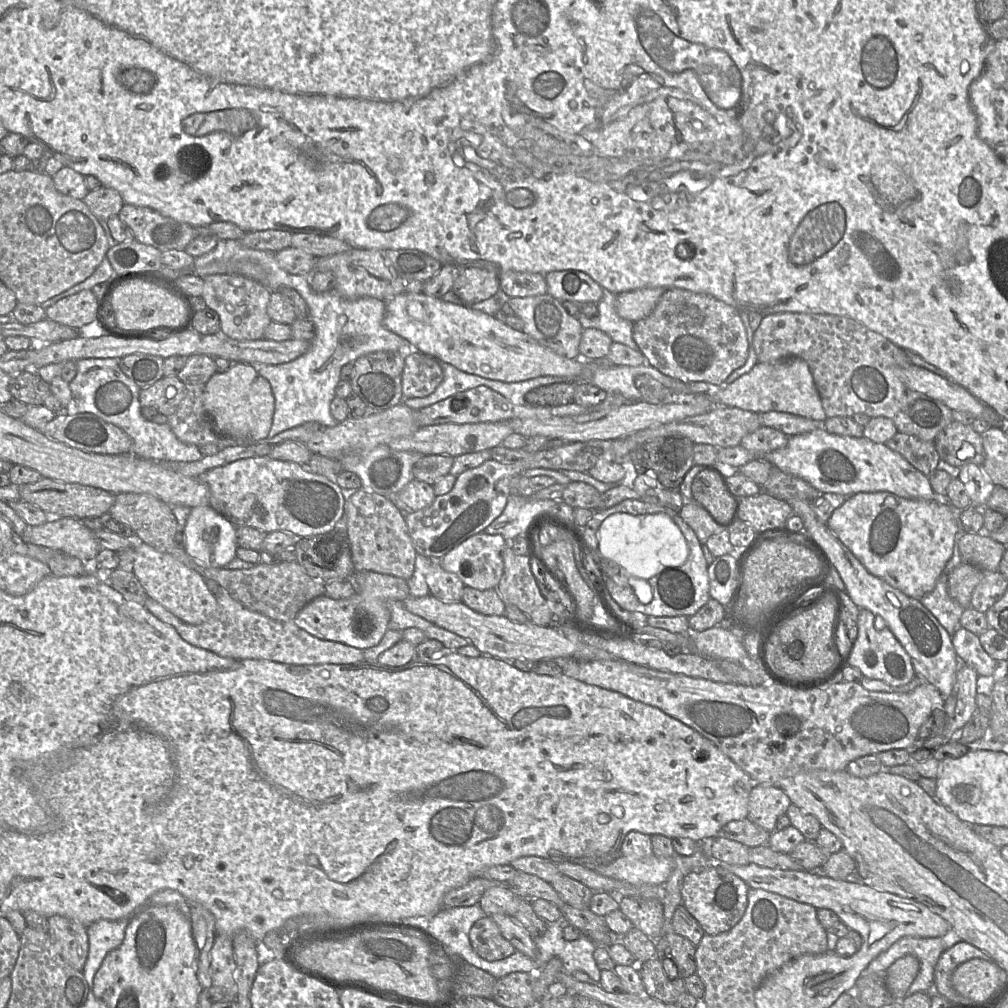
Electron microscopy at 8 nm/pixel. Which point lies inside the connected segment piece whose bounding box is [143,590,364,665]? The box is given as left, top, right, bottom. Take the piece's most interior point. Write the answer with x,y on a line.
233,631

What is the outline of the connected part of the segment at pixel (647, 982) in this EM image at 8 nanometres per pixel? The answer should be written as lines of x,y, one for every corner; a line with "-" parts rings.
653,958
637,965
644,991
652,998
664,1003
677,1003
686,992
684,979
669,979
663,971
661,961

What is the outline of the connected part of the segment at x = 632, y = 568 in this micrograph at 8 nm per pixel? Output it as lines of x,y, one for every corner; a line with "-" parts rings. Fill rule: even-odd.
615,513
597,531
598,552
606,565
612,562
636,578
648,580
666,567
680,566
688,558
688,546
678,526
664,514
633,516

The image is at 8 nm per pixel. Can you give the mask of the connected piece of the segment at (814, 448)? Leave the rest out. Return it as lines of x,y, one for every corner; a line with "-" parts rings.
820,428
809,433
789,436
785,447
771,451
761,458
741,445
718,448
716,463
740,468
753,459
765,459
784,473
807,481
821,493
837,493
851,497
860,492
884,491
907,499
940,499
933,491
928,476
884,443
875,443
864,436
841,436

